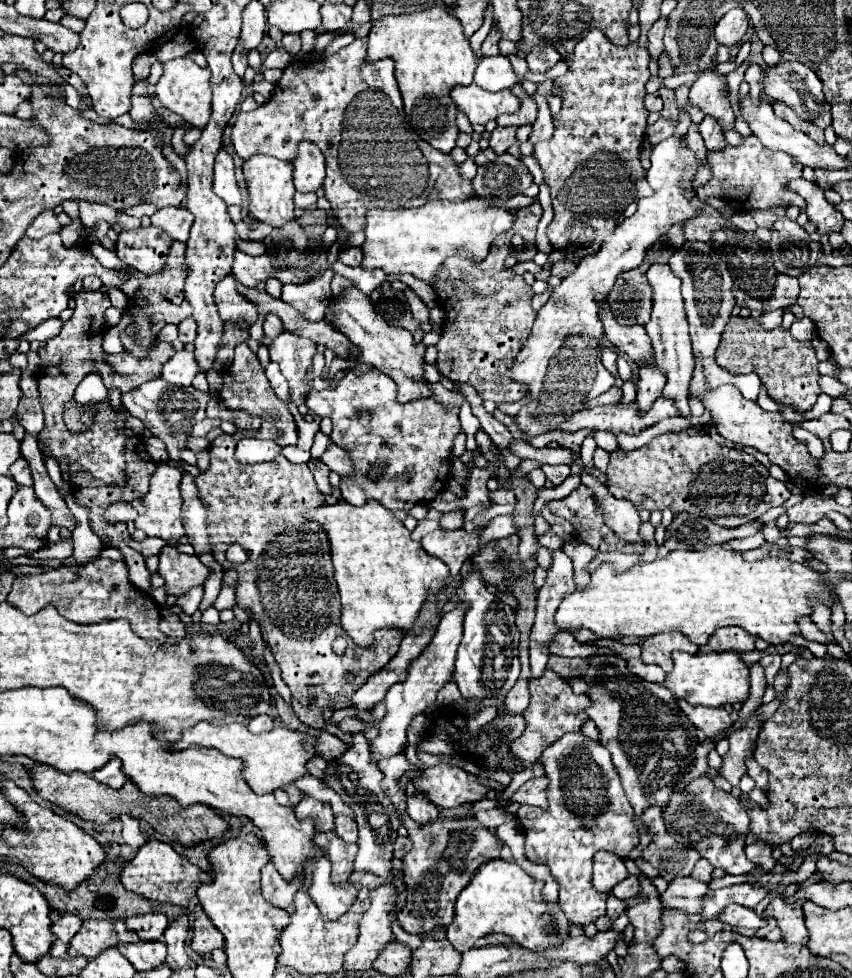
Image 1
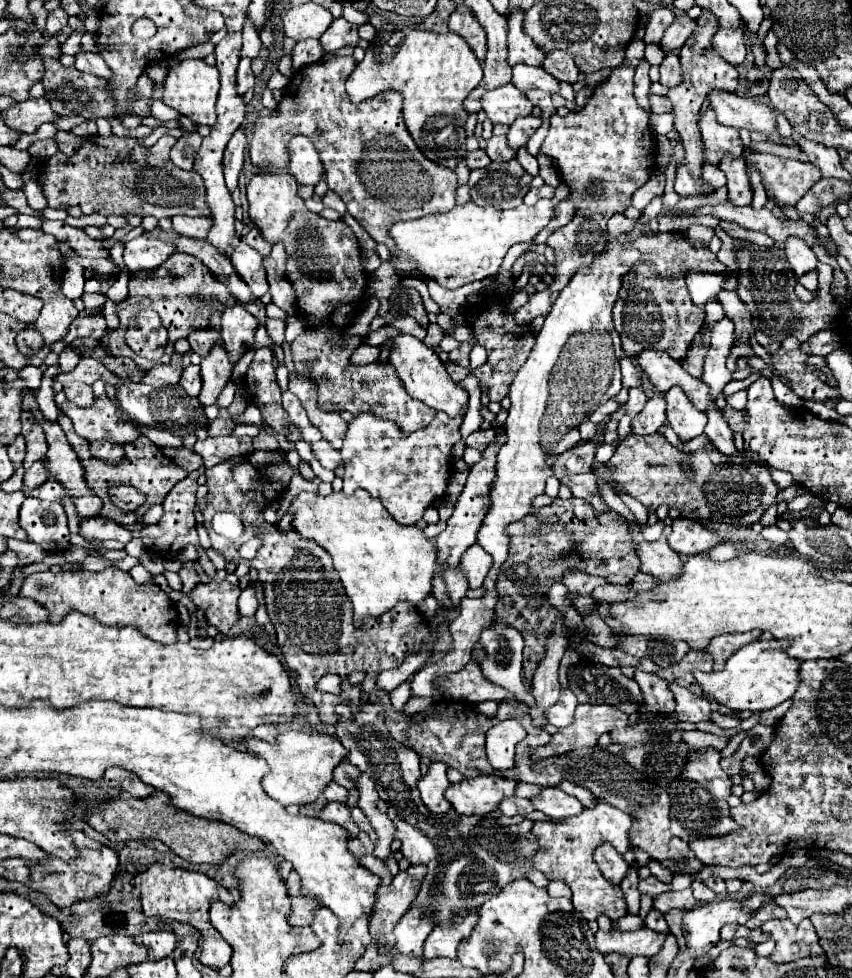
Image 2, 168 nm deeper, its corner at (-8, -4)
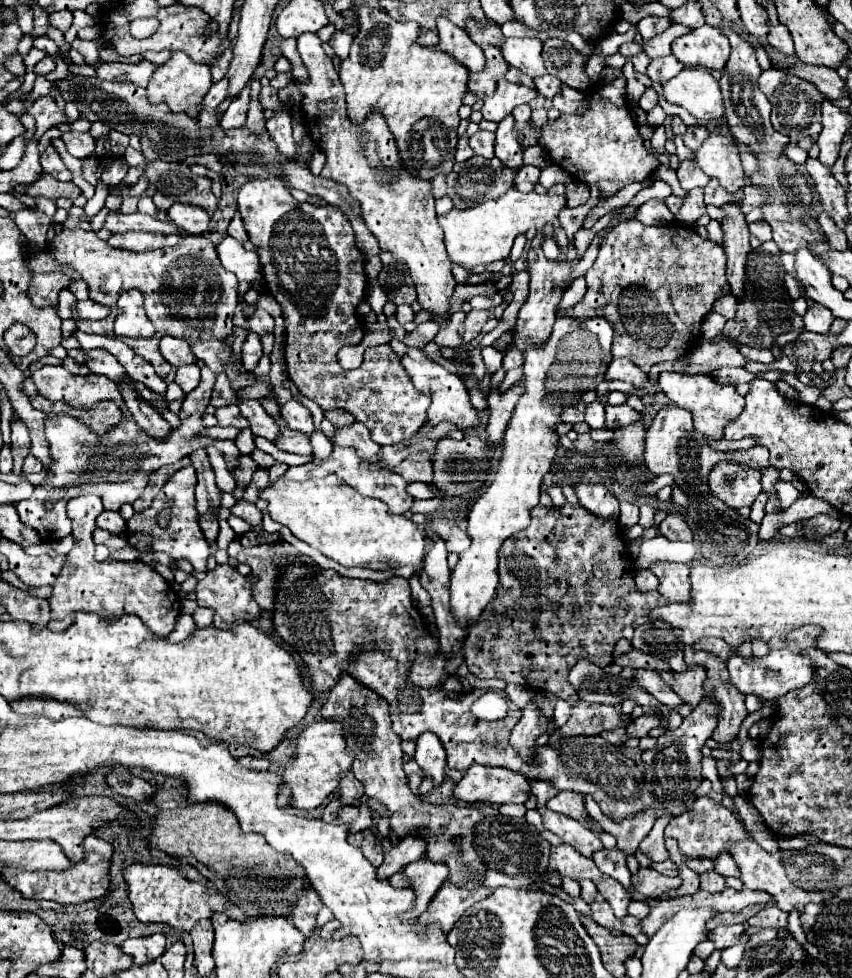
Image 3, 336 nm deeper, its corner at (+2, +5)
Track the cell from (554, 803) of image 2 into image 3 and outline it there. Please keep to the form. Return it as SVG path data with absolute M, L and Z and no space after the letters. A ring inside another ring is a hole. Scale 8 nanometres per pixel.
M562 791L562 793L558 793L556 797L552 797L552 799L548 801L548 807L550 807L552 811L566 813L568 817L576 819L576 821L582 823L584 827L588 827L588 823L590 823L590 815L588 815L588 811L586 811L584 797L578 795L578 793Z

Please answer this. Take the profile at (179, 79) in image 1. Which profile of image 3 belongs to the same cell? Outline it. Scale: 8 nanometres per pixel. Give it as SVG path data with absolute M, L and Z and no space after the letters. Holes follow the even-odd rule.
M174 51L170 61L156 69L156 73L152 75L146 91L148 91L150 103L154 103L154 105L166 103L172 111L180 113L180 111L186 111L188 107L202 105L202 99L208 93L210 85L212 85L212 79L210 79L210 67L208 65L194 63L184 51Z

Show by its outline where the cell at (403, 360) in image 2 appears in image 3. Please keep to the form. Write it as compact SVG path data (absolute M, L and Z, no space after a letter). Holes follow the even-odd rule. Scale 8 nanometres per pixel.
M408 349L408 353L402 357L402 365L408 371L410 379L414 381L414 387L432 399L432 405L428 409L428 421L426 421L428 425L436 427L438 423L448 421L448 423L454 423L458 429L472 429L480 423L478 411L470 405L470 397L464 383L454 373L446 371L442 365L436 365L434 361L430 361L422 353L422 349Z

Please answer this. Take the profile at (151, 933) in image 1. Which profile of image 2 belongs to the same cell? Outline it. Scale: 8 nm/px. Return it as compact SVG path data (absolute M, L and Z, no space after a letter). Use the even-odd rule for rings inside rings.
M156 930L156 932L148 932L148 934L138 934L134 938L134 942L144 944L148 948L150 960L166 958L176 948L176 936L172 934L172 930Z

